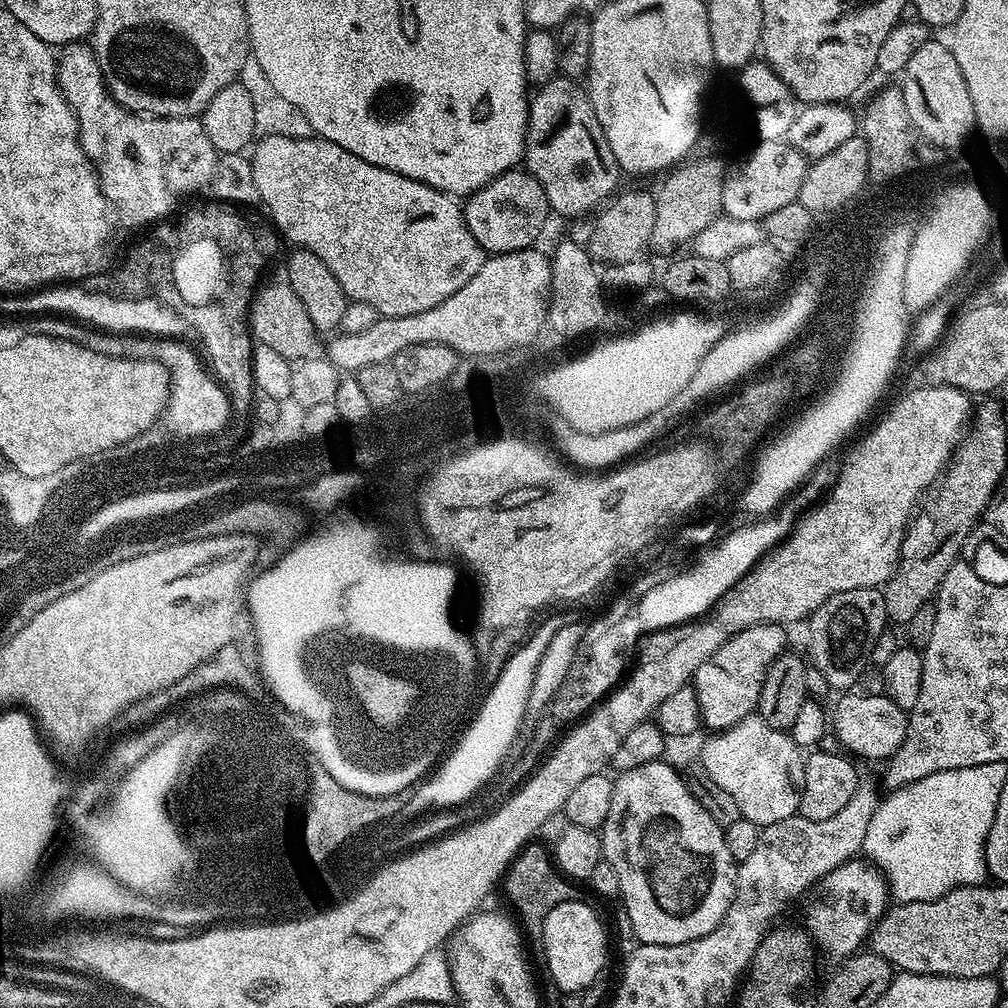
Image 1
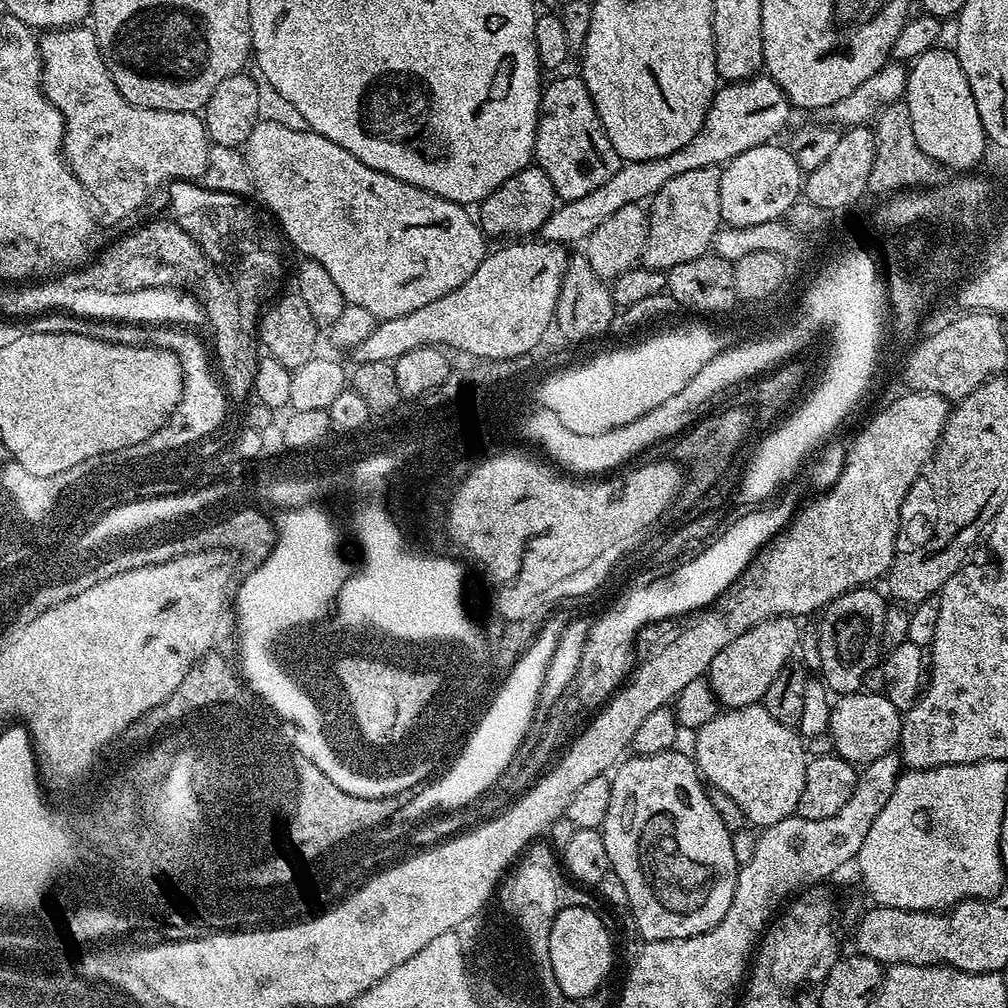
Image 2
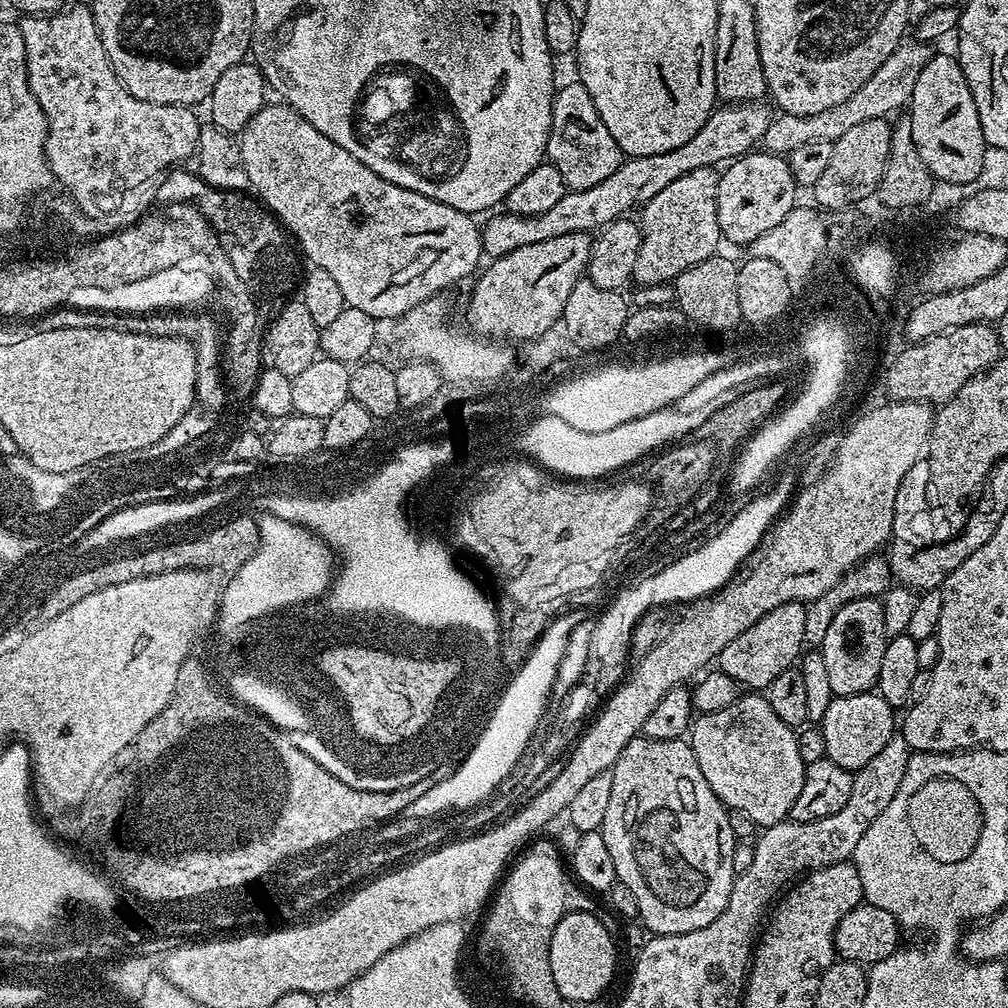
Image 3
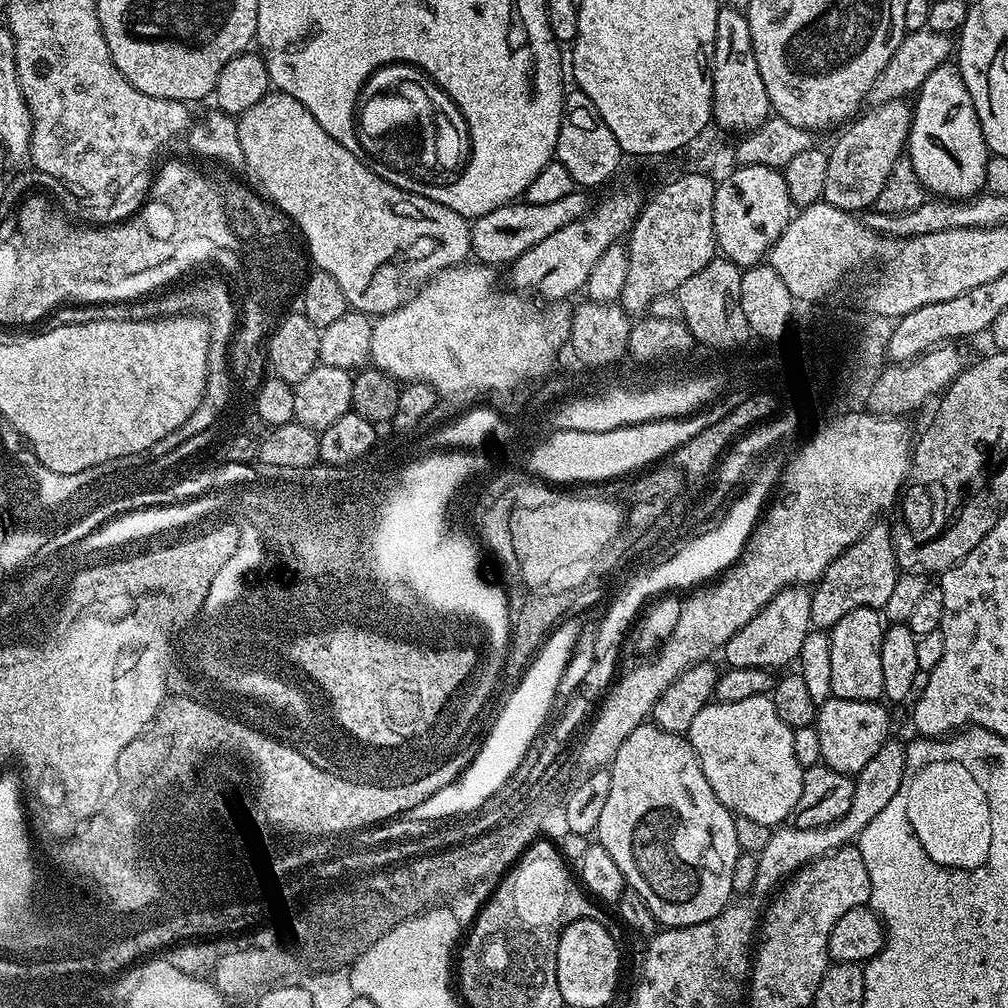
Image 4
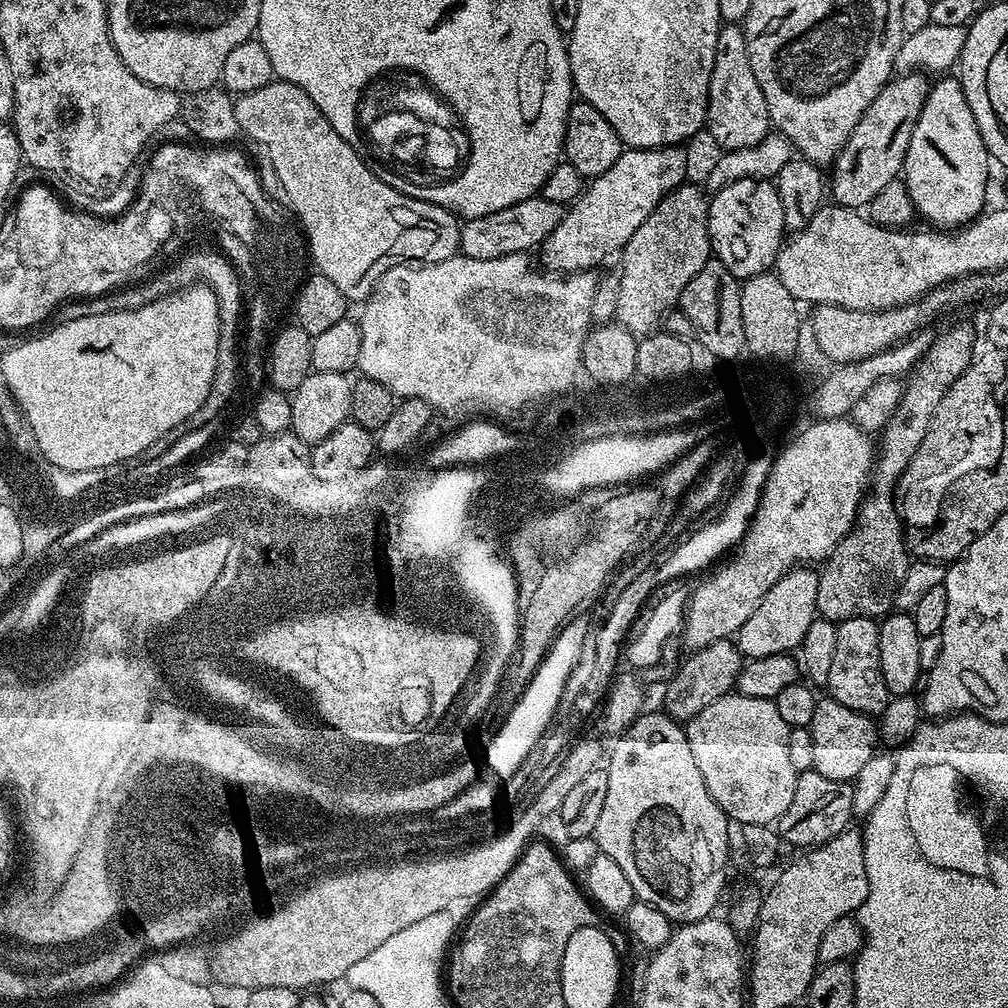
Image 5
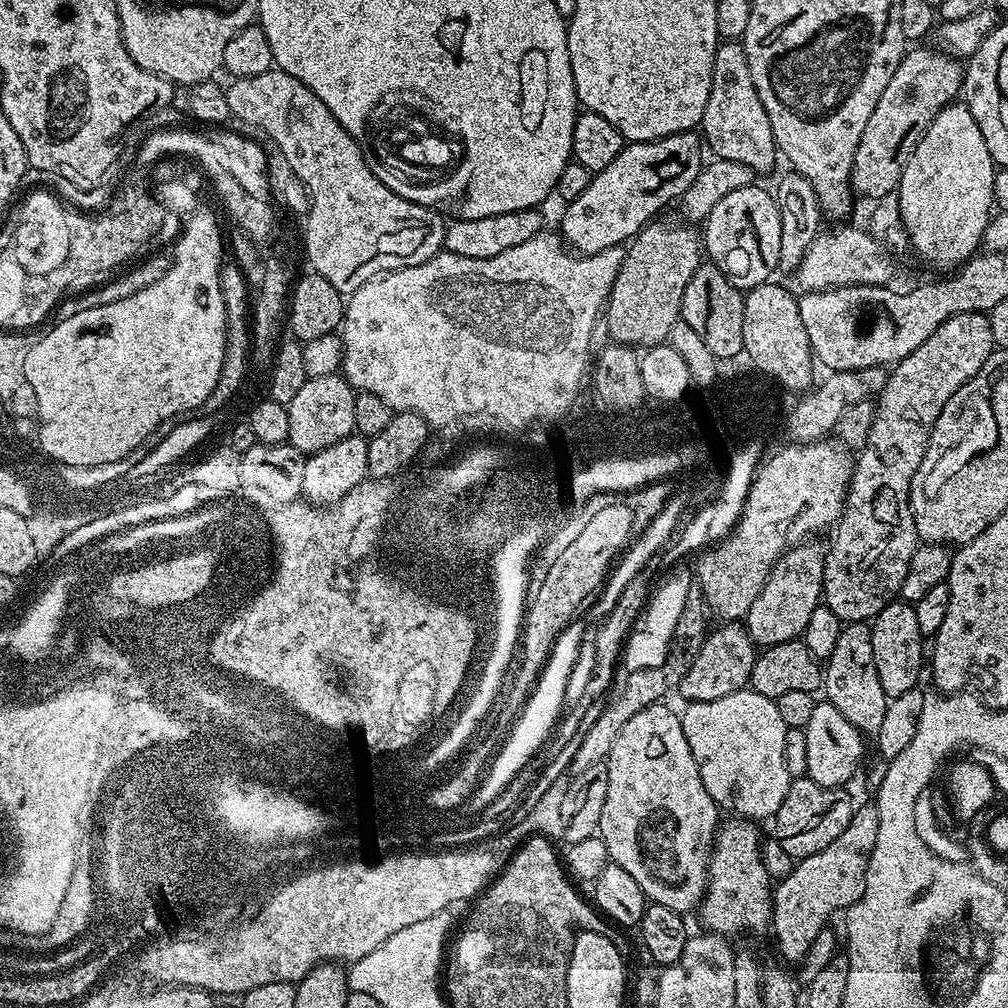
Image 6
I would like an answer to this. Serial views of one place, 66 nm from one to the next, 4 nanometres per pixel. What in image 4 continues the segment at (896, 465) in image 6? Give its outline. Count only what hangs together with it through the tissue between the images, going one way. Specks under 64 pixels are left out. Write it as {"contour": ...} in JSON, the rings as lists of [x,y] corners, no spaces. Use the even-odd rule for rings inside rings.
{"contour":[[[877,522],[830,564],[822,579],[811,589],[810,618],[813,629],[831,630],[838,618],[846,618],[850,610],[875,608],[883,610],[894,582],[902,574],[896,563],[896,547],[889,525]]]}

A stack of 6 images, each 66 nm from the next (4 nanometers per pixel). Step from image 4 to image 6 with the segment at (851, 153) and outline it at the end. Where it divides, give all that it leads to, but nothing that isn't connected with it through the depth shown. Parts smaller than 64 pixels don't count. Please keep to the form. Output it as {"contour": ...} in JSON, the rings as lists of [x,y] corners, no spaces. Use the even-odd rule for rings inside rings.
{"contour":[[[912,46],[905,51],[902,62],[898,62],[898,70],[894,70],[894,78],[890,78],[886,90],[882,90],[882,98],[878,98],[878,106],[874,106],[874,114],[870,114],[870,122],[866,122],[866,130],[862,130],[862,142],[858,142],[858,150],[854,150],[852,187],[859,195],[861,192],[869,196],[872,202],[899,189],[906,162],[912,157],[912,151],[918,146],[930,122],[934,122],[936,115],[961,95],[964,87],[965,65],[957,57],[948,55],[947,51],[939,47],[920,47],[924,46]]]}

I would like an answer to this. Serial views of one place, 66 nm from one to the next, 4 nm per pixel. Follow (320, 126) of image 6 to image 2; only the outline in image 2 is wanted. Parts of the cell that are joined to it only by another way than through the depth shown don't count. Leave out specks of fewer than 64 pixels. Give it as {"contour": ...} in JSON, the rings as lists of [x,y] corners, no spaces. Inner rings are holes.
{"contour":[[[264,118],[252,127],[250,138],[242,146],[242,151],[252,175],[255,195],[257,197],[260,195],[264,199],[265,206],[276,215],[275,223],[286,237],[287,243],[291,247],[293,244],[301,252],[301,257],[326,266],[326,270],[330,270],[330,278],[334,278],[338,290],[342,290],[344,303],[363,306],[364,309],[370,310],[370,314],[376,316],[377,321],[405,316],[414,310],[422,310],[422,306],[430,306],[430,302],[438,302],[438,298],[458,290],[458,286],[462,286],[462,282],[466,282],[466,278],[470,278],[470,274],[474,274],[474,270],[478,270],[478,266],[484,261],[485,234],[474,219],[473,213],[472,216],[468,213],[471,211],[465,205],[455,204],[446,198],[435,196],[433,192],[427,192],[418,186],[410,186],[390,174],[370,170],[370,166],[358,162],[358,158],[354,158],[354,154],[350,154],[350,150],[342,150],[342,146],[338,146],[338,142],[330,142],[330,138],[326,138],[322,134],[309,129],[292,130],[287,122],[280,121],[279,124],[276,120]]]}

